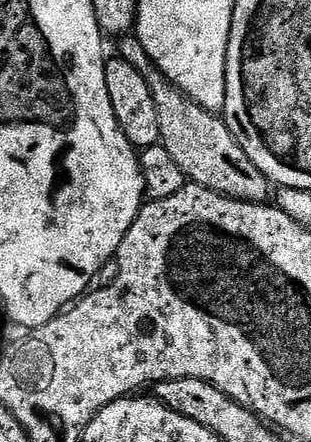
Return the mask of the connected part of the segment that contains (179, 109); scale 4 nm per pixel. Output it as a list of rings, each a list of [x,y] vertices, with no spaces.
[[[125,35],[118,41],[121,42],[115,50],[116,56],[131,63],[131,67],[135,67],[135,71],[139,71],[143,79],[147,79],[147,87],[151,87],[151,95],[155,99],[155,112],[159,115],[160,144],[170,152],[171,159],[182,168],[185,177],[192,184],[201,185],[237,200],[257,204],[266,202],[271,195],[269,178],[251,163],[247,153],[239,147],[238,141],[226,127],[225,121],[216,112],[204,109],[182,89],[172,85],[157,69],[157,64],[149,58],[143,43],[139,43],[136,35]]]

